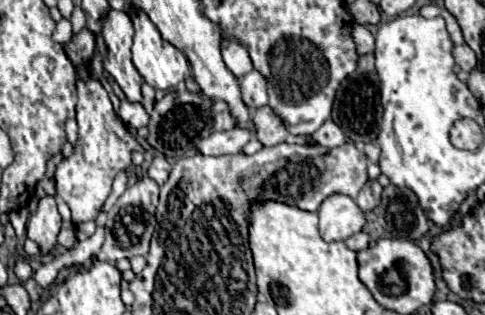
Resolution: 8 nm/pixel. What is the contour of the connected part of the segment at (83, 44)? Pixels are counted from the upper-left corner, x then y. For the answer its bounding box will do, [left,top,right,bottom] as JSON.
[66,28,96,66]

